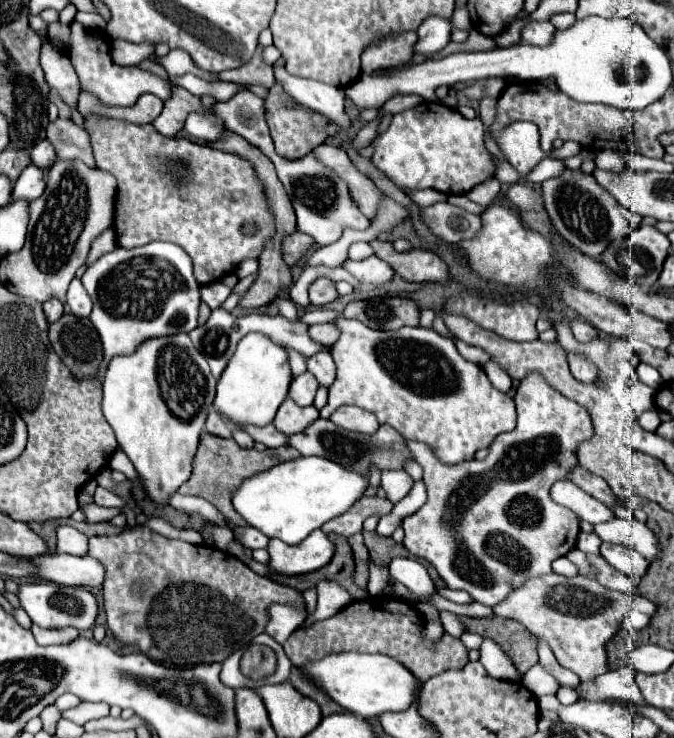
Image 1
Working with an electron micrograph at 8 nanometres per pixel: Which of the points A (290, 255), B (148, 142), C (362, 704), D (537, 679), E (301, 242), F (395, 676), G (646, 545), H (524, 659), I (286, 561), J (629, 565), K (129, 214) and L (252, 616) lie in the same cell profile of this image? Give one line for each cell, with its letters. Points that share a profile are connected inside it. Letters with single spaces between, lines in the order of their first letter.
A E
B K
C F
D
G
H
I
J
L

